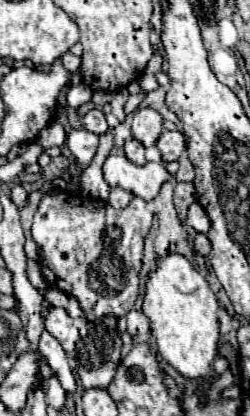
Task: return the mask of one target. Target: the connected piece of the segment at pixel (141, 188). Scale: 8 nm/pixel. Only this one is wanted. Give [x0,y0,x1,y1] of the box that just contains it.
[102,154,172,200]

